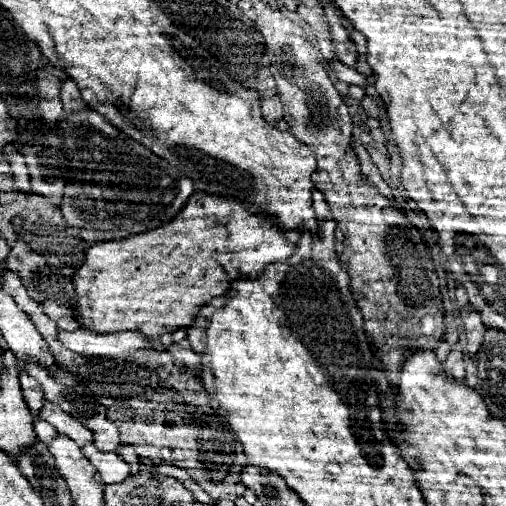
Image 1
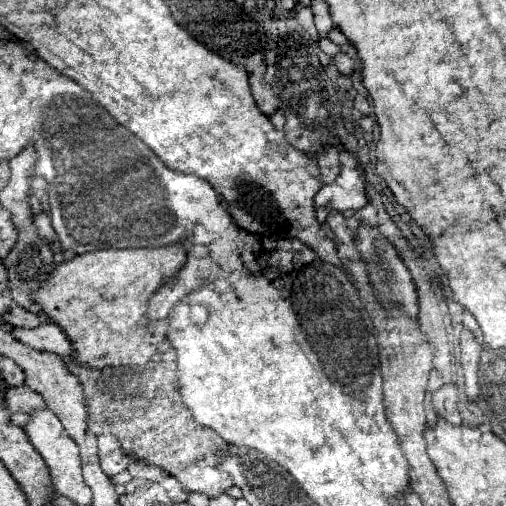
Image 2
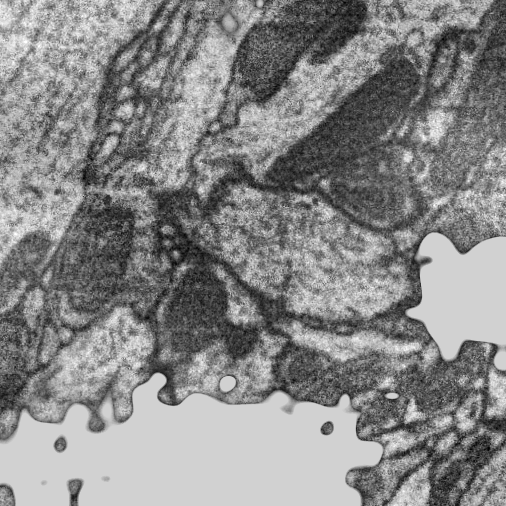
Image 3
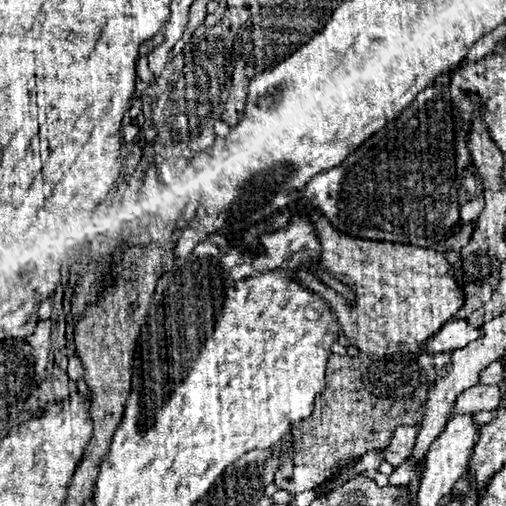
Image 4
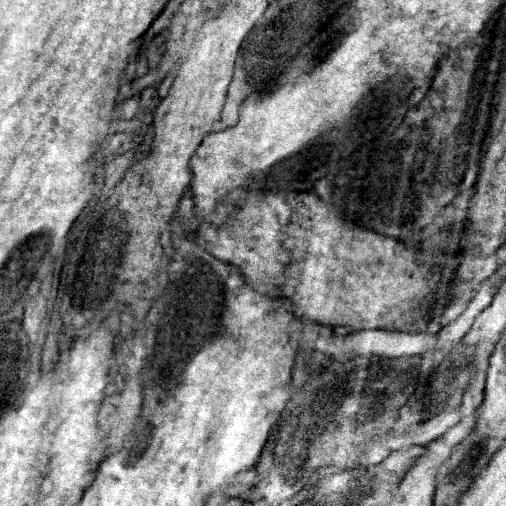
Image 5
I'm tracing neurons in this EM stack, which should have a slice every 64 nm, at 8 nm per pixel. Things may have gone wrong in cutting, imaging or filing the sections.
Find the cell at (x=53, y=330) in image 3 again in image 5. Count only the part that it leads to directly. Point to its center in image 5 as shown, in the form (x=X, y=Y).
(x=50, y=355)

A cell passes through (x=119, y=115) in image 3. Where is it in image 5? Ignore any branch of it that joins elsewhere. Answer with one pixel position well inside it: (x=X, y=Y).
(x=130, y=108)

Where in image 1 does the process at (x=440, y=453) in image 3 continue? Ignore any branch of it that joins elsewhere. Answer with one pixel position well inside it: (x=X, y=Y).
(x=45, y=433)

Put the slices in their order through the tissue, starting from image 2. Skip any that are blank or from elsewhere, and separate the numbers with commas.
2, 4, 1, 5, 3

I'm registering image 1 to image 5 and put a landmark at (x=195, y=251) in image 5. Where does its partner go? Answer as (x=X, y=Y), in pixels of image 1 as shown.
(x=310, y=251)

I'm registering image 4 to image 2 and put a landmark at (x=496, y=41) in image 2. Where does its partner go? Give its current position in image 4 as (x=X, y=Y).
(x=3, y=44)

